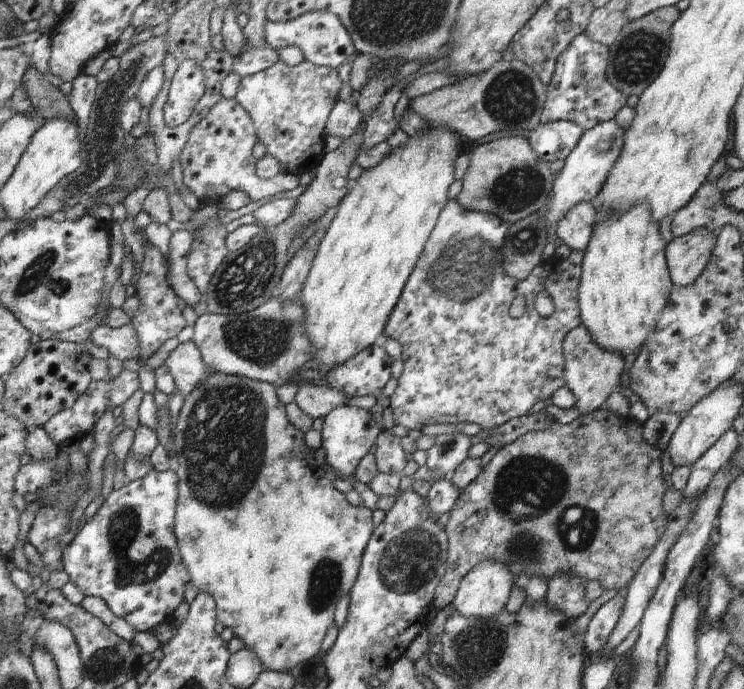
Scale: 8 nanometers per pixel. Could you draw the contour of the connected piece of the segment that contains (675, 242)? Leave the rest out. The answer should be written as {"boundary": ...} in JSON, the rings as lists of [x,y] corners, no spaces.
{"boundary":[[[695,228],[681,238],[673,238],[665,246],[665,262],[673,286],[693,284],[711,258],[717,236],[707,228]]]}

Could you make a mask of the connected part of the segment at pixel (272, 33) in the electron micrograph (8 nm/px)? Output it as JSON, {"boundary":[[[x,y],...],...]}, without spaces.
{"boundary":[[[331,10],[311,12],[311,14],[305,14],[303,18],[297,18],[293,22],[289,22],[289,24],[267,22],[265,24],[265,36],[267,36],[271,48],[277,48],[277,50],[285,50],[285,48],[291,48],[291,46],[301,48],[305,52],[307,62],[313,62],[321,68],[335,68],[337,70],[353,54],[359,54],[349,28],[345,28],[345,24],[341,22],[341,16],[337,16]]]}

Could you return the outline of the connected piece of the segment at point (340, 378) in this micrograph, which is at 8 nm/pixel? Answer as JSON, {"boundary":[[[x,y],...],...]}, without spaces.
{"boundary":[[[373,344],[369,348],[363,348],[351,360],[347,360],[347,364],[335,366],[331,374],[325,374],[325,378],[333,390],[347,394],[347,398],[353,398],[353,396],[377,398],[385,382],[391,378],[391,372],[389,372],[391,364],[393,364],[393,358],[387,356],[383,346]]]}

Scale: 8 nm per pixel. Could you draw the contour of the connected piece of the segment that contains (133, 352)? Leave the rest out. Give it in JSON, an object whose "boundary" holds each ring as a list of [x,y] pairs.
{"boundary":[[[127,324],[123,328],[107,328],[107,326],[97,326],[91,334],[89,340],[93,346],[97,348],[105,348],[109,350],[109,354],[121,362],[129,360],[129,358],[137,358],[141,360],[141,346],[137,340],[137,332],[133,328],[133,324]]]}

